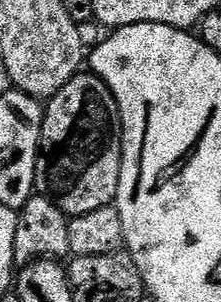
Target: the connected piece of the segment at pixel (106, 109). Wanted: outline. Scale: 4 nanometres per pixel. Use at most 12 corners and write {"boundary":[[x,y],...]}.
{"boundary":[[91,72],[44,106],[36,190],[73,218],[115,203],[124,133]]}

